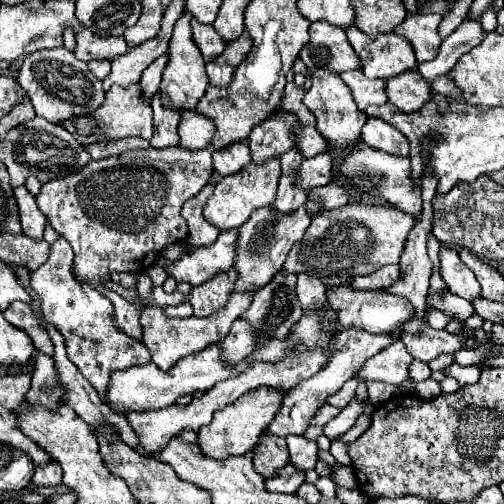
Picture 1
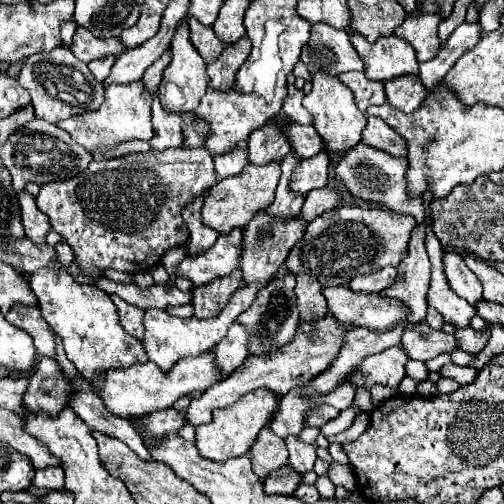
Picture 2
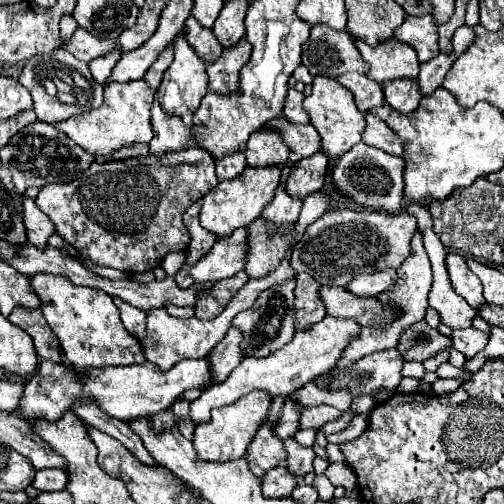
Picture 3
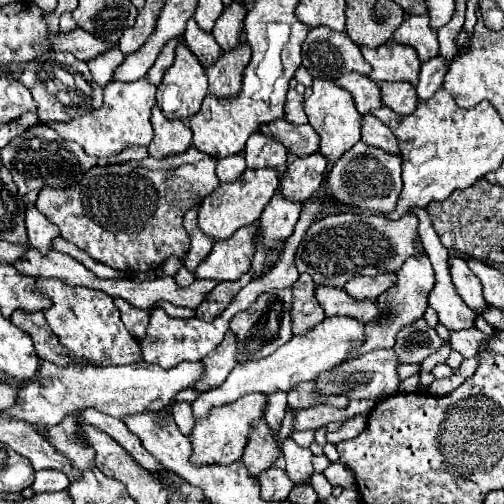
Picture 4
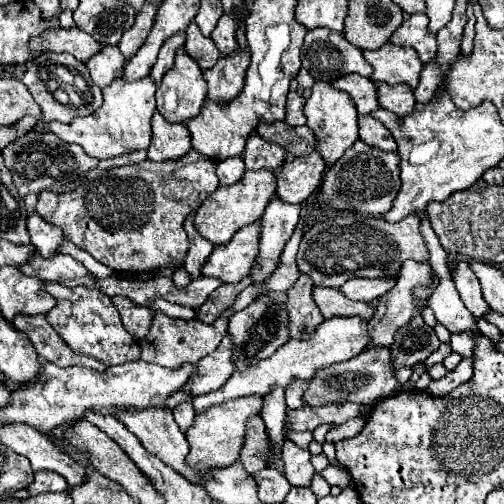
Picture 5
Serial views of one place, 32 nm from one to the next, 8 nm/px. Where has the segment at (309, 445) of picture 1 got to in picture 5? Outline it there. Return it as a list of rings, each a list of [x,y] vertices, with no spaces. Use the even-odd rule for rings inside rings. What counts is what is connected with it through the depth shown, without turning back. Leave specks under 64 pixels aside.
[[[286,440],[282,448],[282,458],[284,458],[284,476],[290,482],[290,486],[308,488],[314,476],[314,468],[310,464],[310,452]]]

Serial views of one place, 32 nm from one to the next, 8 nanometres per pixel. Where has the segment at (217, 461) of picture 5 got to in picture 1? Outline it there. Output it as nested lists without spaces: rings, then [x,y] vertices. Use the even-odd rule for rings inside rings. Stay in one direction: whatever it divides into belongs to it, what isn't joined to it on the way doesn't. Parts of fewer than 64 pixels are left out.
[[[256,388],[252,392],[246,392],[240,396],[234,404],[218,410],[208,426],[202,426],[198,430],[198,446],[204,456],[214,460],[224,460],[230,456],[242,456],[248,454],[256,440],[260,438],[260,432],[268,428],[272,422],[274,412],[280,410],[280,400],[284,398],[284,392],[276,392],[276,388]]]

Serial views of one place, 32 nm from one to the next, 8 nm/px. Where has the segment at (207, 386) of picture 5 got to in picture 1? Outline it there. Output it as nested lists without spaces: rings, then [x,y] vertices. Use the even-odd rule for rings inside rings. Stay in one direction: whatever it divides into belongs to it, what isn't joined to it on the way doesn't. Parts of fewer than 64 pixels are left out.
[[[236,320],[228,332],[228,336],[218,344],[220,348],[220,360],[224,360],[224,364],[234,366],[238,362],[242,362],[246,356],[252,354],[252,344],[254,344],[256,336],[252,332],[252,328],[248,328],[248,324],[244,324],[244,320]]]

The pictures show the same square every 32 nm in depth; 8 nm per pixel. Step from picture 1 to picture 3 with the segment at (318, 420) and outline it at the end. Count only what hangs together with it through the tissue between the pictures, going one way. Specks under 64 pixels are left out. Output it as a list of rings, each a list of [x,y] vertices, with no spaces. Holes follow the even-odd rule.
[[[316,406],[316,408],[304,408],[300,412],[300,428],[314,428],[320,430],[326,422],[332,422],[340,418],[343,411],[336,410],[332,406]]]

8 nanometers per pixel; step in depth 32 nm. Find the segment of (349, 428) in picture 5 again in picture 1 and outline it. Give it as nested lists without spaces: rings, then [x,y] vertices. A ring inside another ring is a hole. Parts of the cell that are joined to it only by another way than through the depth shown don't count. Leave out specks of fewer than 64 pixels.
[[[360,415],[356,422],[354,422],[354,426],[352,426],[348,432],[344,432],[338,440],[342,440],[342,442],[354,442],[358,436],[362,436],[362,434],[369,428],[370,424],[370,415]]]

